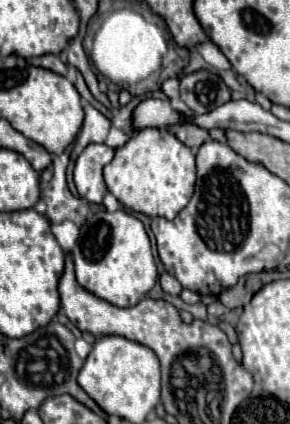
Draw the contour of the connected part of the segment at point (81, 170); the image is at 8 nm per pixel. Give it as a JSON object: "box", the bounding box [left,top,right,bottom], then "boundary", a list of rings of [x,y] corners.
{"box":[73,144,113,204],"boundary":[[[89,144],[77,158],[73,178],[81,198],[91,204],[101,204],[107,194],[107,186],[103,182],[103,166],[113,160],[113,148],[105,144]]]}

